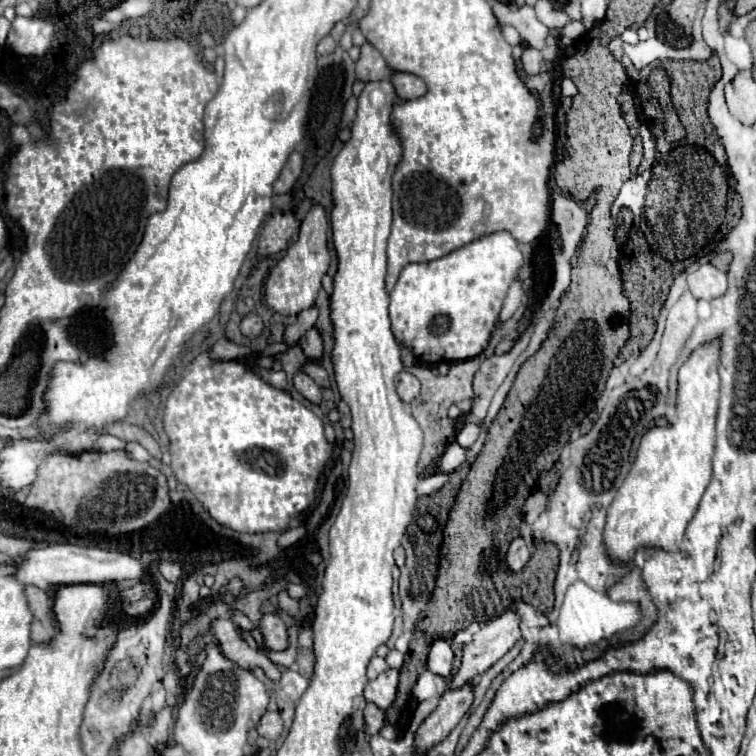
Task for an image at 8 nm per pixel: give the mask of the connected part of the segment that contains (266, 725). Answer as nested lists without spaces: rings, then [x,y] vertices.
[[[266,712],[260,718],[256,730],[266,740],[276,740],[280,736],[280,732],[282,732],[282,718],[280,718],[280,714],[278,712]]]

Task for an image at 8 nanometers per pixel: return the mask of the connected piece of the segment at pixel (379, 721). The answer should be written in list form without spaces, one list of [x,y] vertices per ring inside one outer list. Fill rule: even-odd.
[[[366,704],[366,708],[364,708],[366,734],[370,734],[370,736],[378,734],[378,732],[380,732],[380,728],[384,726],[384,718],[386,718],[384,710],[380,710],[380,708],[378,708],[378,706],[374,706],[374,704]]]

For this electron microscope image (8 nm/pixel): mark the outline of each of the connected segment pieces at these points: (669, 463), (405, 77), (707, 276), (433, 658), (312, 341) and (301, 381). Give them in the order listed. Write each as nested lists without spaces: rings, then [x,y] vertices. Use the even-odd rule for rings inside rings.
[[[714,338],[702,346],[698,346],[688,360],[678,370],[678,396],[676,396],[676,422],[668,426],[654,426],[650,428],[638,446],[636,460],[632,464],[632,470],[628,472],[624,484],[616,492],[606,518],[604,528],[604,544],[614,556],[614,560],[630,562],[638,548],[652,546],[662,550],[676,550],[682,542],[684,530],[688,522],[692,520],[698,502],[712,478],[712,456],[714,456],[714,424],[718,414],[718,400],[720,400],[720,376],[718,376],[718,364],[720,364],[720,338]]]
[[[394,72],[390,76],[390,82],[396,90],[396,96],[400,100],[412,100],[412,98],[420,98],[426,94],[426,84],[414,76],[414,74],[402,74],[402,72]]]
[[[702,264],[696,272],[688,274],[686,282],[688,282],[690,292],[696,298],[706,298],[706,300],[722,296],[726,292],[726,286],[728,286],[726,274],[720,272],[712,264]]]
[[[436,640],[432,646],[430,646],[430,652],[428,652],[428,670],[432,670],[434,674],[438,676],[450,676],[452,672],[452,648],[446,640]]]
[[[310,328],[310,332],[306,332],[306,336],[302,336],[300,346],[308,360],[316,360],[322,356],[322,340],[320,340],[320,334],[316,328]]]
[[[296,372],[294,378],[292,378],[292,382],[294,382],[294,388],[296,388],[306,400],[310,400],[312,404],[320,404],[320,402],[322,402],[320,388],[318,388],[318,384],[316,384],[310,376],[306,376],[304,372]]]

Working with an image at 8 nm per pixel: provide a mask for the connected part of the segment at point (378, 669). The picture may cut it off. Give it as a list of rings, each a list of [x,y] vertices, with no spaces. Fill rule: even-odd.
[[[374,656],[374,658],[370,660],[370,664],[368,664],[368,678],[370,678],[370,680],[374,680],[374,678],[376,678],[378,674],[382,674],[384,670],[388,670],[386,660],[384,660],[384,658]]]

